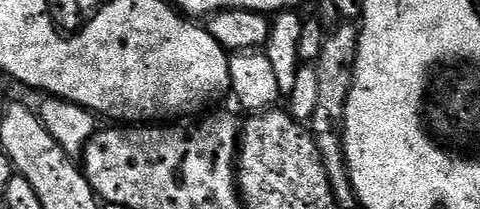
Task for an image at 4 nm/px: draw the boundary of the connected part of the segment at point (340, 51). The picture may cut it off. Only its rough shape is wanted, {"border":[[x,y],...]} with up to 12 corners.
{"border":[[341,21],[326,34],[311,130],[329,178],[348,184],[333,119],[344,120],[361,32]]}

